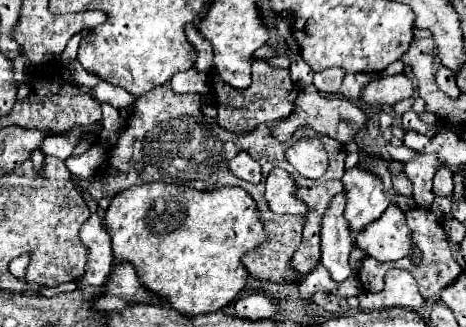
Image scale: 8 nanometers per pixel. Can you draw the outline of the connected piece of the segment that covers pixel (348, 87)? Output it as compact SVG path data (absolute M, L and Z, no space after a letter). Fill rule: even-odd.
M347 74L343 79L343 86L341 86L341 94L347 98L347 100L353 100L357 102L361 98L361 90L367 88L367 84L371 80L377 80L381 78L379 74Z

